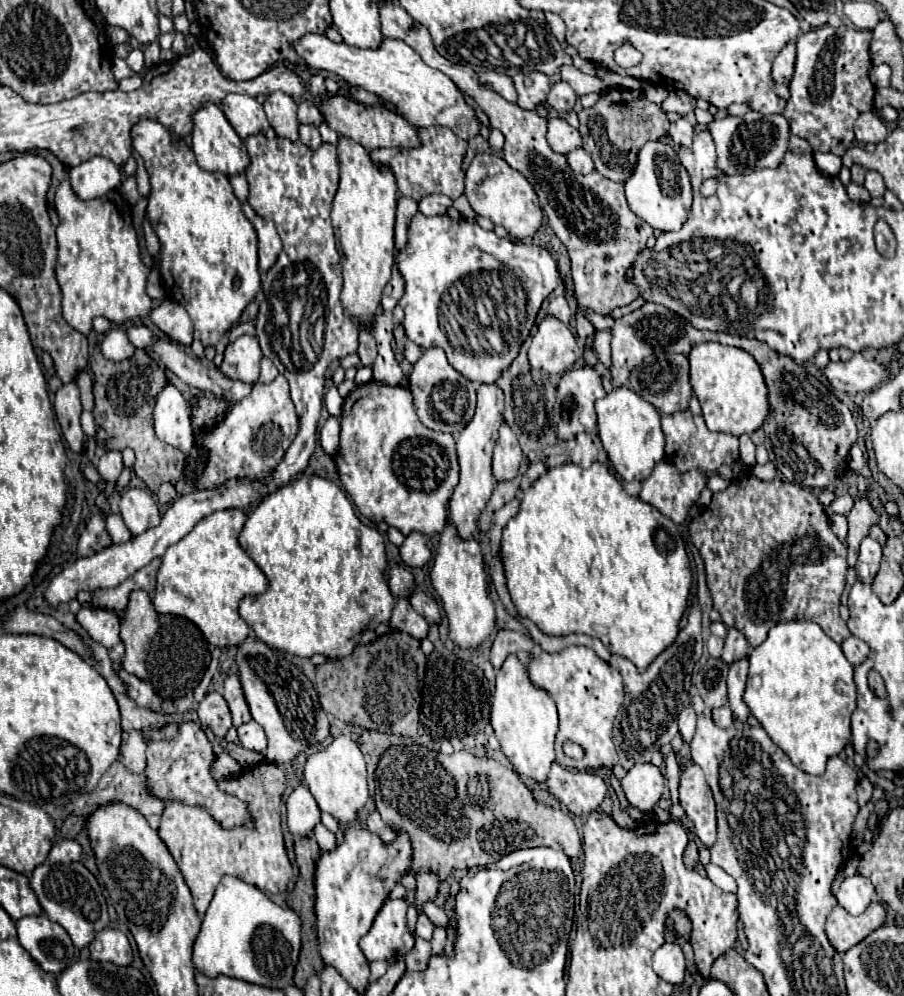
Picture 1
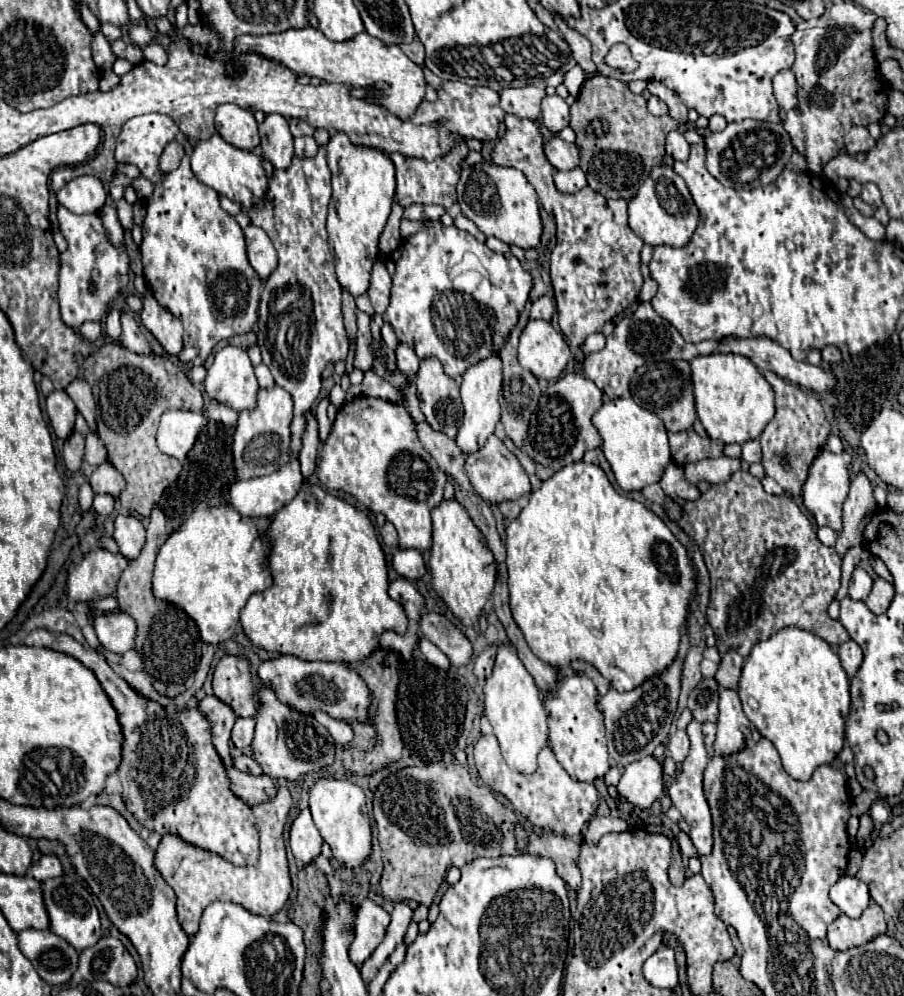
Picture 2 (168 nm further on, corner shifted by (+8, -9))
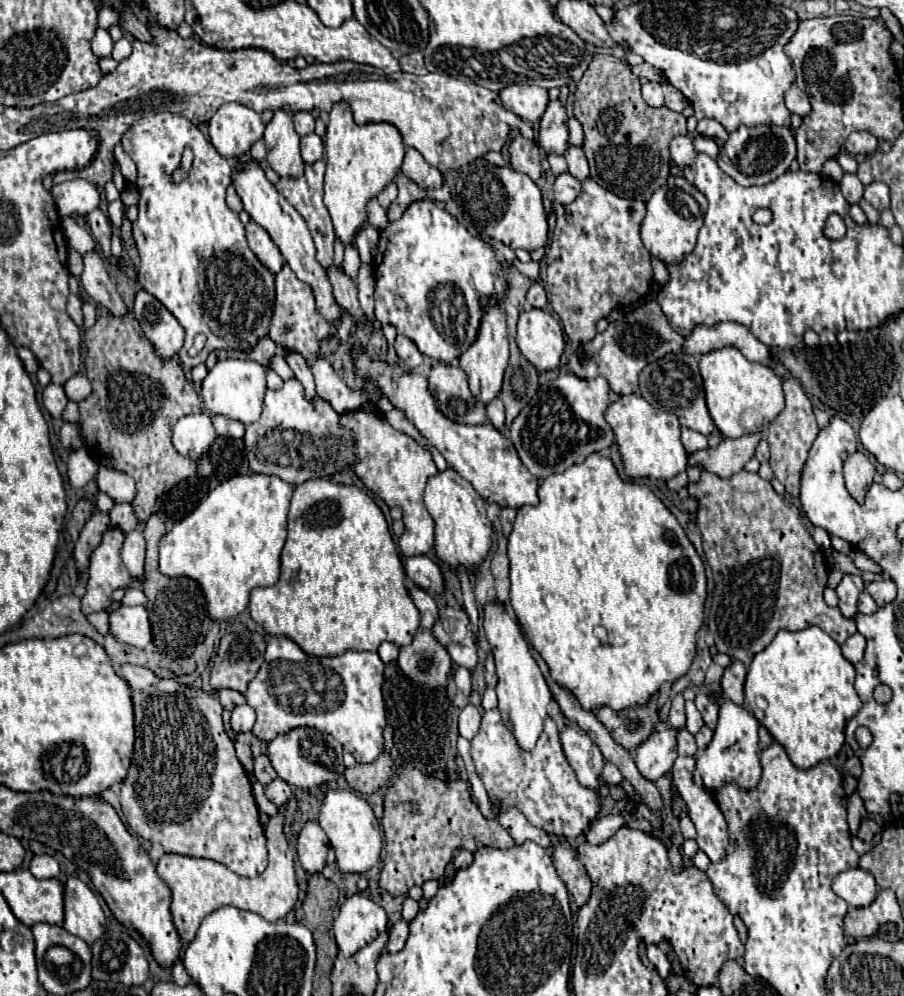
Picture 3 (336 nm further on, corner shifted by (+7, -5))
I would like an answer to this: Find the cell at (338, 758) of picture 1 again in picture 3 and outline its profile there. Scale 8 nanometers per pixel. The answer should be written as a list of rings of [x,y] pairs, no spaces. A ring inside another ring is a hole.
[[[328,789],[324,803],[320,807],[318,825],[328,835],[332,849],[336,851],[336,863],[342,873],[366,873],[368,869],[376,867],[380,861],[382,851],[382,831],[380,823],[374,817],[370,805],[354,791],[338,791]]]

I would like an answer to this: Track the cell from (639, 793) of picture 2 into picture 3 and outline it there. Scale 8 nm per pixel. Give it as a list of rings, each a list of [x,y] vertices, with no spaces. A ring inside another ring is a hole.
[[[662,725],[658,731],[654,731],[636,753],[636,767],[642,771],[642,775],[650,781],[662,777],[672,769],[676,761],[676,737],[678,729],[672,729],[670,725]]]

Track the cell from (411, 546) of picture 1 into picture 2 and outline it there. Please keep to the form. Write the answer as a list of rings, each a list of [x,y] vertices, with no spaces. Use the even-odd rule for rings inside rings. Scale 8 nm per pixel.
[[[397,549],[391,563],[393,569],[405,579],[419,579],[425,575],[425,561],[417,549]]]

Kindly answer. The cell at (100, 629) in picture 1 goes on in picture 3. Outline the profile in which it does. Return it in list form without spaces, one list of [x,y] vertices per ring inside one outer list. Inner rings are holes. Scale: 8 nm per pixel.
[[[120,607],[110,613],[110,631],[120,643],[134,647],[146,647],[152,643],[152,627],[148,623],[148,609],[138,607]]]

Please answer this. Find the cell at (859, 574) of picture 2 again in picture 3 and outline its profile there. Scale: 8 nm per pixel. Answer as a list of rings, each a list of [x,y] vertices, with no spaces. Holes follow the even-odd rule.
[[[864,591],[864,593],[858,597],[858,611],[864,613],[864,615],[872,615],[876,609],[878,609],[878,605],[876,605],[874,599]]]

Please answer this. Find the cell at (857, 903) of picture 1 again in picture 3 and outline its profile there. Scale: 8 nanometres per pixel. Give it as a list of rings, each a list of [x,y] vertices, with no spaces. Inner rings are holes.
[[[860,867],[838,873],[832,881],[832,889],[838,897],[842,897],[852,907],[866,907],[878,895],[874,875]]]

